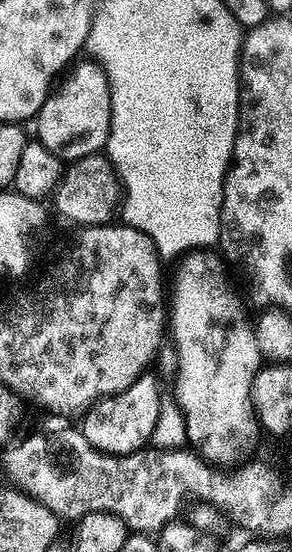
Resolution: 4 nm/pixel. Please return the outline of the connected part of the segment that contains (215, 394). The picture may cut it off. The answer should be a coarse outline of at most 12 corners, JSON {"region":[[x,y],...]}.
{"region":[[222,256],[175,277],[187,440],[231,467],[261,438],[265,358]]}

